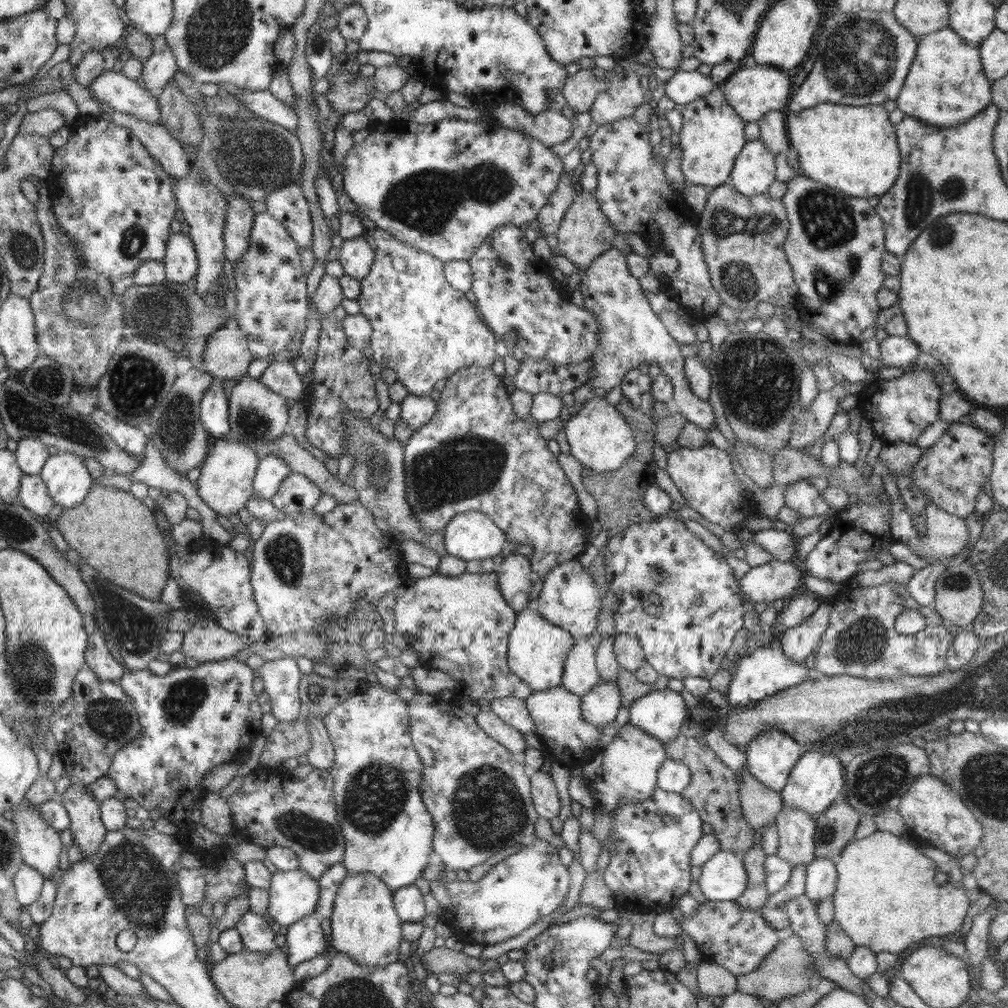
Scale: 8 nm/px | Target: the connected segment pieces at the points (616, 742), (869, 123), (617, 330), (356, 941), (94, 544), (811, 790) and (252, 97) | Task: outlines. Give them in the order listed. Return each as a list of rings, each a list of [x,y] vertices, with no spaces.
[[[630,722],[620,728],[618,735],[602,752],[603,760],[601,767],[597,770],[596,778],[588,781],[589,788],[592,791],[590,797],[594,800],[594,808],[601,810],[601,812],[607,812],[612,817],[613,823],[613,817],[618,805],[622,805],[622,803],[644,803],[644,801],[652,797],[652,793],[654,793],[654,789],[658,784],[658,769],[667,759],[665,747],[656,737],[650,737],[650,734],[646,735],[646,732],[634,727],[634,724],[630,725]]]
[[[820,103],[798,112],[785,110],[786,132],[791,146],[798,153],[799,169],[803,175],[825,186],[841,190],[843,194],[864,198],[884,195],[892,188],[900,174],[901,158],[895,127],[888,120],[889,112],[882,105],[846,106]]]
[[[614,247],[597,256],[589,267],[586,267],[579,288],[584,299],[582,309],[592,313],[598,319],[598,346],[590,358],[593,367],[589,377],[571,393],[577,403],[592,400],[595,396],[605,396],[621,380],[629,370],[638,368],[647,362],[661,368],[673,384],[673,397],[670,399],[674,413],[683,418],[683,422],[691,422],[702,430],[709,430],[716,425],[710,403],[698,398],[690,390],[685,372],[685,358],[680,353],[680,344],[670,336],[667,328],[654,315],[651,305],[643,293],[638,279],[629,273],[626,255]]]
[[[371,872],[348,874],[340,883],[330,916],[332,940],[338,953],[351,956],[362,966],[371,968],[392,964],[401,959],[401,920],[396,912],[393,891]]]
[[[104,484],[89,488],[84,500],[74,508],[63,508],[55,526],[68,546],[86,556],[106,580],[152,601],[161,597],[169,579],[169,551],[161,530],[156,528],[154,510],[132,493]]]
[[[813,750],[812,752],[805,752],[794,765],[780,797],[782,797],[782,803],[786,807],[797,807],[817,818],[823,813],[823,810],[842,798],[844,789],[844,767],[840,764],[838,753],[835,750],[828,753]]]
[[[242,89],[235,98],[241,100],[257,117],[275,122],[289,131],[295,130],[298,119],[295,108],[280,102],[269,90],[251,91]]]

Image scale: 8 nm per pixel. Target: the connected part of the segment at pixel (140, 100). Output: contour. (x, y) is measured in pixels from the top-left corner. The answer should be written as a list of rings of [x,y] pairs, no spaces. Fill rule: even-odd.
[[[118,68],[99,74],[88,89],[97,100],[105,102],[113,110],[152,124],[160,122],[157,99],[139,81],[128,78]]]

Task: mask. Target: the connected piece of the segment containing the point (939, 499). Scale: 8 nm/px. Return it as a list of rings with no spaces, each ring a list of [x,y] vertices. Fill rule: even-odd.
[[[966,420],[952,422],[934,446],[924,449],[924,454],[912,466],[911,478],[918,490],[940,510],[966,518],[975,513],[976,498],[989,480],[993,467],[992,438]]]

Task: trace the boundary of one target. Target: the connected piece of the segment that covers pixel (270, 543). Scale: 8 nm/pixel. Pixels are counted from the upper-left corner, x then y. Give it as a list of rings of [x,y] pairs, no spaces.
[[[358,502],[338,503],[337,507],[323,516],[310,510],[266,523],[260,538],[252,544],[250,578],[254,602],[269,634],[282,635],[303,630],[318,636],[323,632],[322,627],[328,618],[347,618],[355,610],[359,598],[377,606],[380,598],[405,581],[408,563],[403,559],[401,543],[391,534],[378,529],[374,518]]]

